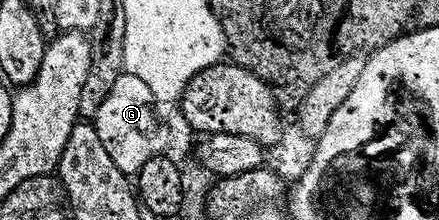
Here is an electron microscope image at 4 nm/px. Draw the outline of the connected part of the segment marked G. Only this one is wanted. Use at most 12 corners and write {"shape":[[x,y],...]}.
{"shape":[[122,72],[94,124],[118,171],[164,153],[156,96]]}

